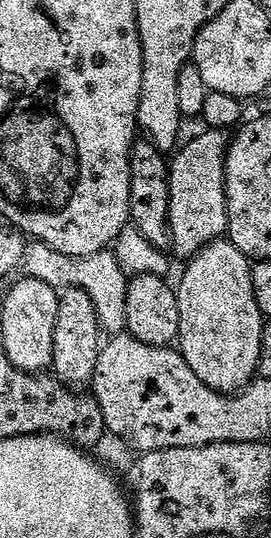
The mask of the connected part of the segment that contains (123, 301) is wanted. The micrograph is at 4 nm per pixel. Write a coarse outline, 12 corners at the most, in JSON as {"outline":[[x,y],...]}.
{"outline":[[31,246],[31,276],[89,296],[99,324],[128,320],[128,283],[115,252]]}

